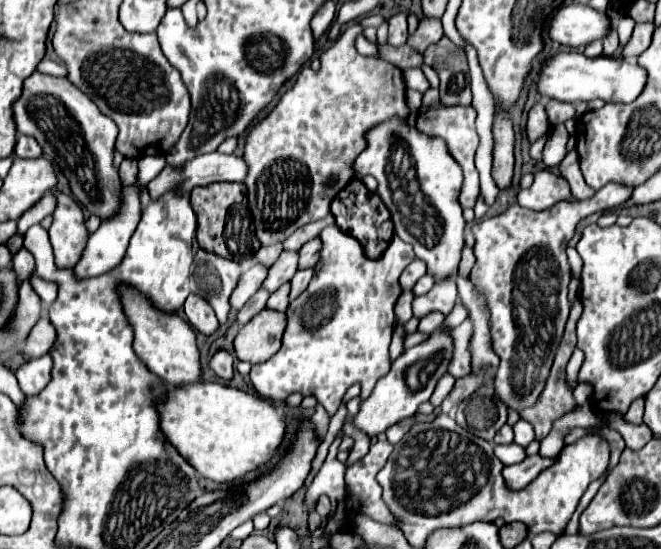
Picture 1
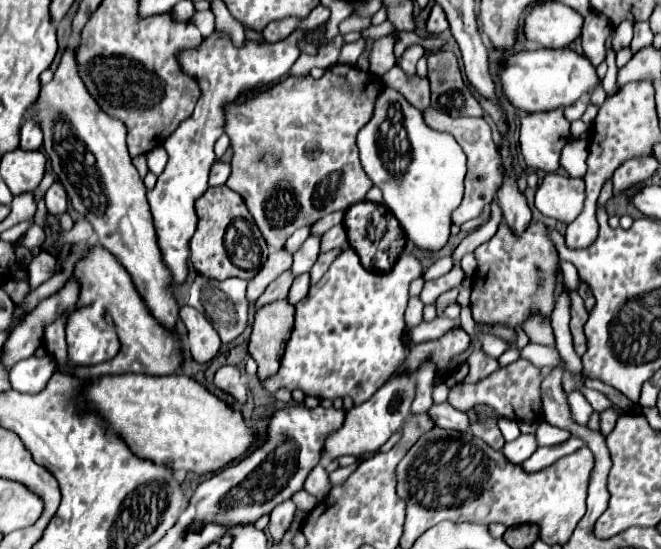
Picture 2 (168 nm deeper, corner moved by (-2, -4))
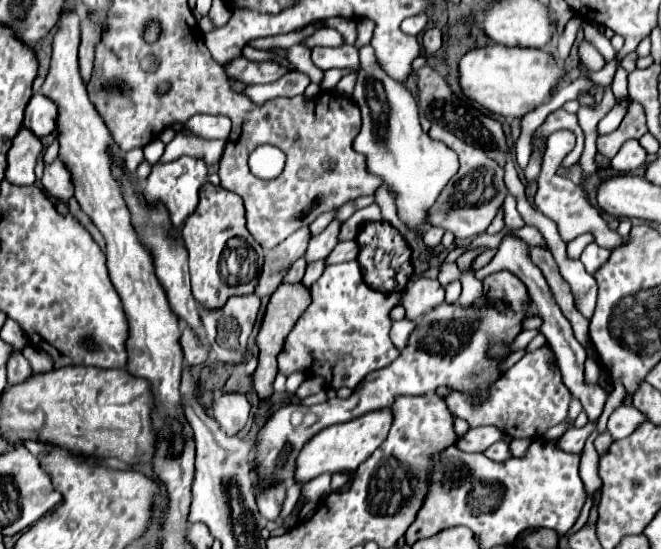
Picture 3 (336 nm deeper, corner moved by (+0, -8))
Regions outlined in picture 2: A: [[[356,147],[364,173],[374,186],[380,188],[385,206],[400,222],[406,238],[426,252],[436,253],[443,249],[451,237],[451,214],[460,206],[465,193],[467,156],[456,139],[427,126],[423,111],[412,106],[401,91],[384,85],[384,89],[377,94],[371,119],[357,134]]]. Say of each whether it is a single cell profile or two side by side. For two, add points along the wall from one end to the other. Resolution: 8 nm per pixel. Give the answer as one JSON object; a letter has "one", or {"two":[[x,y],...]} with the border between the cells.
{"A":"one"}

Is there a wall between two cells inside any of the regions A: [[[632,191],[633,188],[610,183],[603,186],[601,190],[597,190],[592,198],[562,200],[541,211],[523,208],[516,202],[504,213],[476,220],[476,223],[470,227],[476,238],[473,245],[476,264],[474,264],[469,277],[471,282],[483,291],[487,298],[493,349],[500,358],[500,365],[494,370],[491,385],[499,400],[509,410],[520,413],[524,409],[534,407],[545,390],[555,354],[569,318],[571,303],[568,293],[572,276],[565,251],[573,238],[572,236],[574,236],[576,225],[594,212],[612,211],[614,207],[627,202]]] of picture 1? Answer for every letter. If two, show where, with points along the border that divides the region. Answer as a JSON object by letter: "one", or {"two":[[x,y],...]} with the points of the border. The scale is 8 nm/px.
{"A":"one"}

